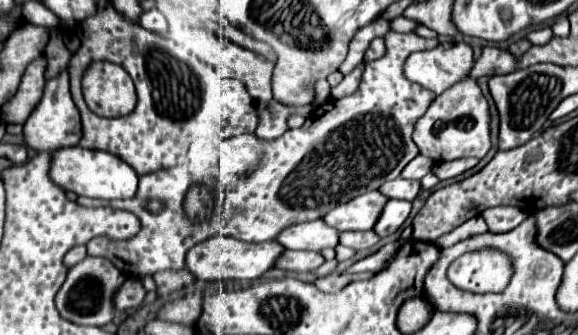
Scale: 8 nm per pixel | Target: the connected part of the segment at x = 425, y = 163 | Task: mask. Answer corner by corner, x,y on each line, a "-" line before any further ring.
418,155
414,157
402,171
404,179
422,179
426,173
430,173
434,167
434,161
426,155

